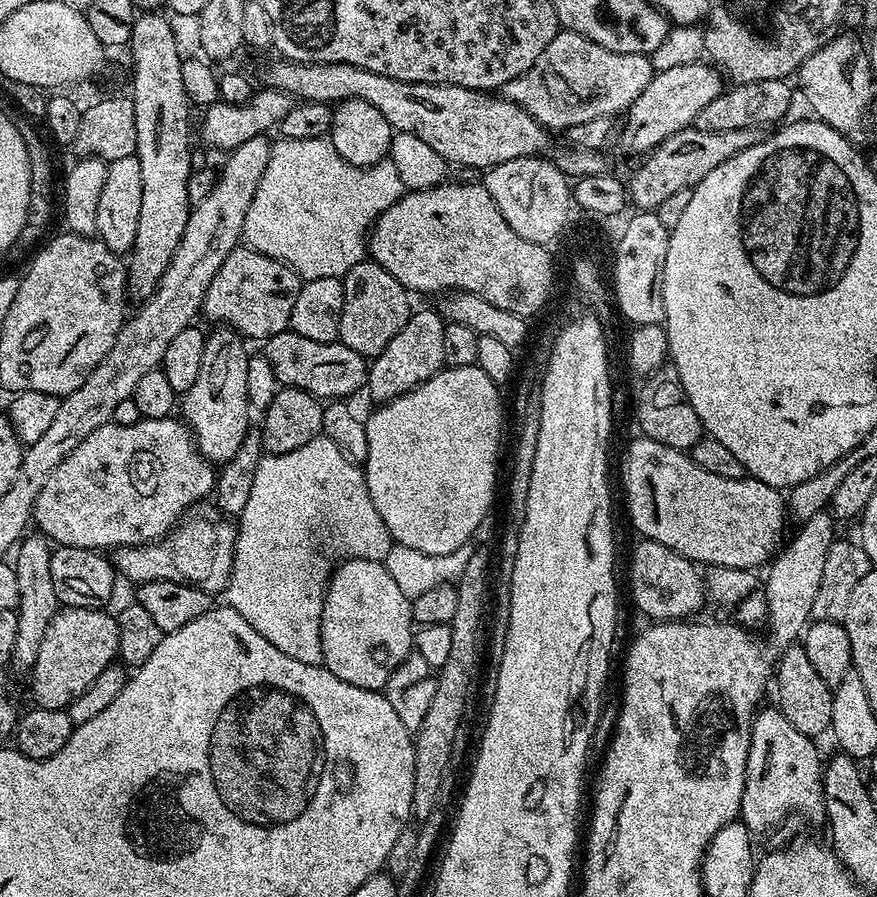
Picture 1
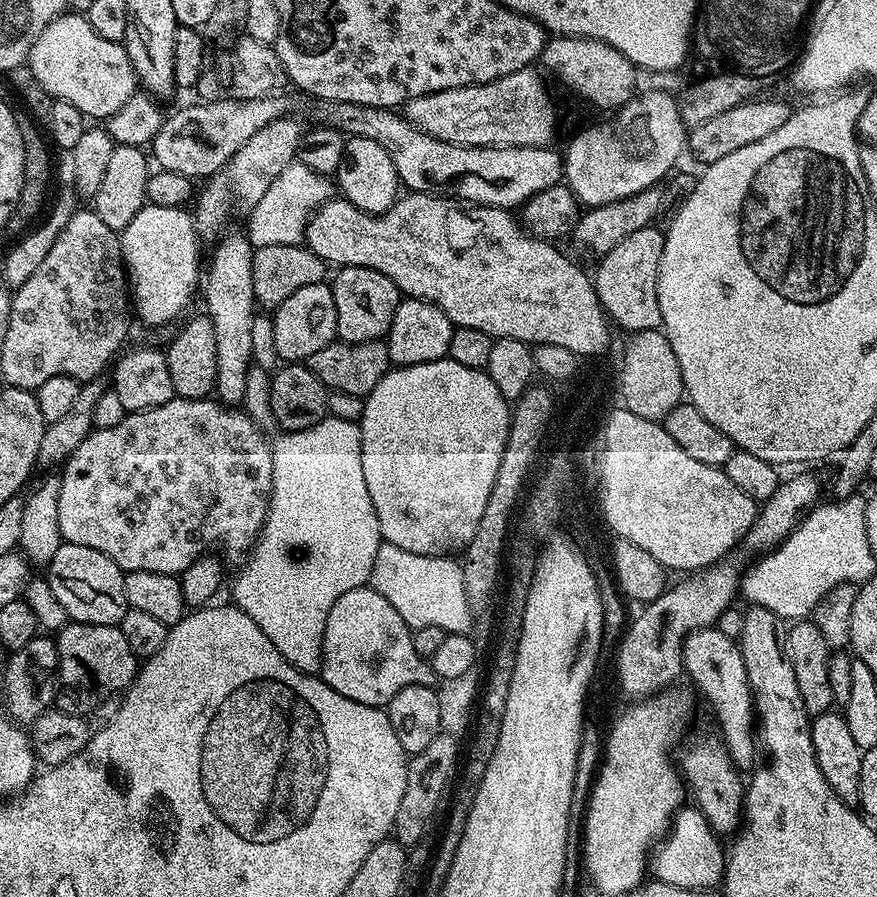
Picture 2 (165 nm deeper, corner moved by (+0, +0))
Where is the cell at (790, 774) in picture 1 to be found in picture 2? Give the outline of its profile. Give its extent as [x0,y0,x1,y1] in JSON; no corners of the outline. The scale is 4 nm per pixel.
[683,626,756,770]

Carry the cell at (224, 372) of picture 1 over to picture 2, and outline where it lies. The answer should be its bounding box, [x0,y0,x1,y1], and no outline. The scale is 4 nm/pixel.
[202,231,258,406]

